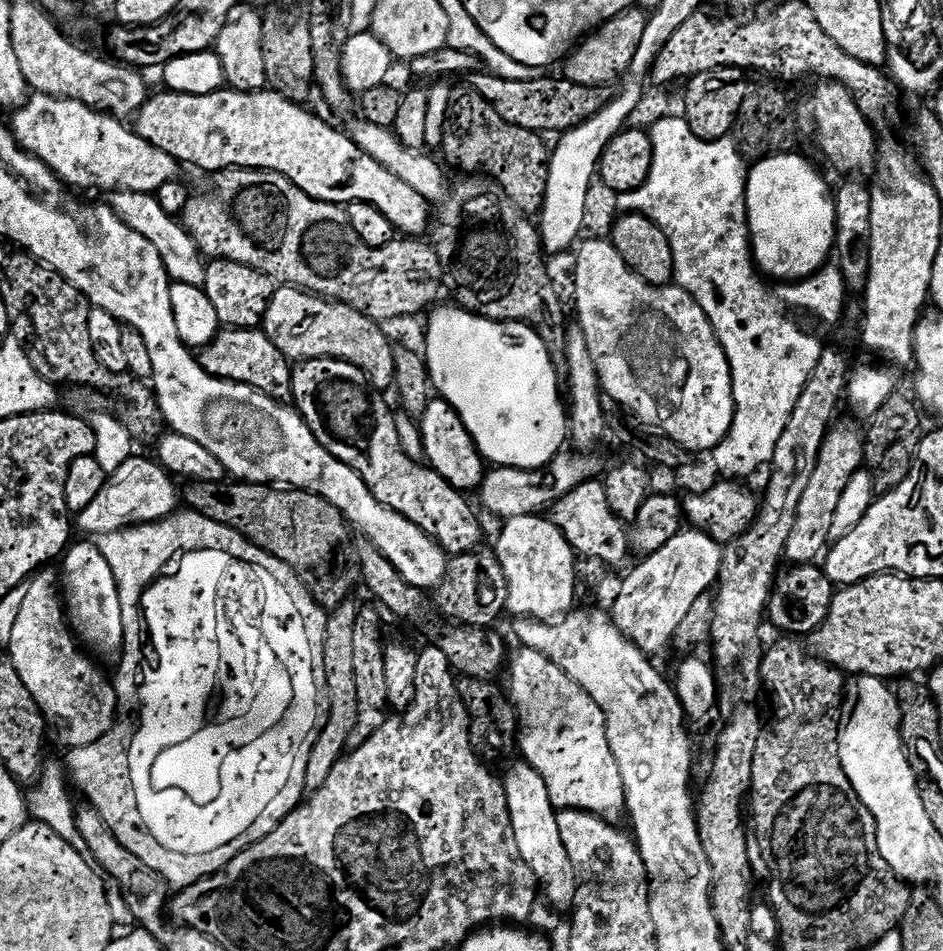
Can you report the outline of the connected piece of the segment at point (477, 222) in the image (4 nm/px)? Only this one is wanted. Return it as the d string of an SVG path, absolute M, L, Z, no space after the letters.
M468 174L464 180L455 181L446 199L439 205L440 213L435 213L434 227L430 232L430 243L436 249L442 274L442 284L452 291L457 305L466 312L483 316L486 320L529 324L542 338L546 350L552 355L552 364L557 373L568 371L566 362L566 334L568 333L569 317L564 317L564 304L560 301L560 292L548 273L548 264L544 245L540 239L540 229L530 221L529 213L518 210L494 180L483 174Z

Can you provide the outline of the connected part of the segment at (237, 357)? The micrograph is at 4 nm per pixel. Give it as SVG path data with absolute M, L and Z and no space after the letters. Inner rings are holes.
M224 328L208 345L199 349L200 365L219 380L233 380L235 384L248 384L265 392L272 400L291 401L293 365L270 342L262 330L254 328Z

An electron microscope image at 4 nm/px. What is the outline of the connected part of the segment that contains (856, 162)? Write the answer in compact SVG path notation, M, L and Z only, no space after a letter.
M824 80L812 92L812 116L816 119L816 136L824 156L844 174L864 174L877 167L878 136L872 133L873 125L856 105L852 92L835 80Z

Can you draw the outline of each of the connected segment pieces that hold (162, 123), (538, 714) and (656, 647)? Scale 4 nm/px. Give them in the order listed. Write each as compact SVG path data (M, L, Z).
M160 90L157 96L156 93L149 95L147 102L144 103L139 112L136 113L134 117L134 130L142 138L146 138L146 142L158 146L158 150L166 150L166 154L173 156L181 165L193 164L194 167L201 168L202 171L208 172L207 174L223 172L225 168L261 168L263 172L277 172L286 178L290 178L290 182L294 182L294 186L298 186L306 194L310 194L310 198L314 198L315 200L330 202L337 206L347 206L352 203L368 203L370 206L376 207L378 211L389 219L395 231L403 234L405 237L416 238L421 234L427 233L430 228L430 212L428 216L428 208L430 208L429 201L424 200L422 194L418 194L418 190L414 190L414 186L406 186L406 182L402 182L402 178L390 174L390 170L386 170L386 166L382 166L374 158L370 158L370 154L363 152L363 150L352 141L352 137L347 131L339 132L338 129L331 128L326 121L319 120L314 113L307 112L308 110L307 107L295 104L293 100L287 100L282 94L271 90L259 92L221 90L214 94L206 94L205 96L191 96L185 92Z
M521 647L519 651L520 653L518 653L513 660L511 657L510 663L506 668L506 676L508 672L508 684L506 683L507 695L516 708L517 717L522 721L518 728L519 755L530 767L534 770L538 770L538 774L542 774L542 782L546 782L546 790L550 794L550 802L557 810L579 808L582 812L593 812L596 816L601 816L603 820L609 822L619 821L619 816L621 815L621 817L623 817L626 812L622 770L618 770L618 762L614 760L614 754L610 750L610 742L606 738L606 718L602 714L598 702L594 702L594 698L590 698L590 694L586 694L586 690L582 686L578 686L578 682L574 682L574 678L570 678L570 674L566 674L558 665L554 662L550 662L550 658L546 658L542 654L538 654L534 650L525 647Z
M682 530L677 536L670 538L670 542L662 546L662 550L643 557L639 561L640 565L624 581L619 581L621 595L610 610L610 615L620 632L632 644L646 653L655 654L673 641L678 626L681 625L687 611L694 606L694 602L713 591L716 581L720 578L721 562L722 548L716 543L716 539L699 530Z

